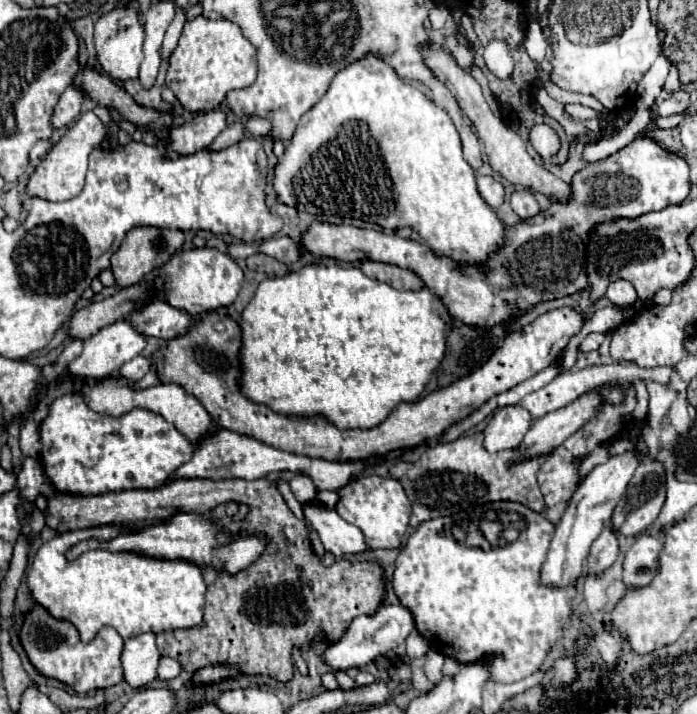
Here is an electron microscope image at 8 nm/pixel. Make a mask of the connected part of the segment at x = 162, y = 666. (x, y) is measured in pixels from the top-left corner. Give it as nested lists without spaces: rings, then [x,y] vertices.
[[[163,657],[163,659],[159,661],[159,675],[157,675],[157,679],[161,679],[161,681],[173,679],[173,677],[177,677],[181,671],[183,671],[183,667],[181,667],[179,661],[175,661],[175,659],[171,659],[171,657]]]

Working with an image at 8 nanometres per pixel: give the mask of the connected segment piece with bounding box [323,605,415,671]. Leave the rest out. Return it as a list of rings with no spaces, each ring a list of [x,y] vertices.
[[[381,605],[375,615],[359,615],[357,619],[353,619],[347,633],[337,643],[331,643],[323,651],[323,661],[335,671],[365,667],[369,661],[375,661],[379,655],[385,655],[387,651],[405,643],[407,635],[413,629],[415,629],[415,623],[409,609],[405,609],[403,605]]]

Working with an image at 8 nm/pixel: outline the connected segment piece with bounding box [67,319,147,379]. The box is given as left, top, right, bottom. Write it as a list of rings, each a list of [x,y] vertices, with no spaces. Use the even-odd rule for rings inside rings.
[[[123,319],[123,321],[117,321],[117,323],[111,323],[109,327],[103,327],[97,335],[93,335],[91,339],[85,341],[85,347],[83,347],[83,353],[73,359],[69,365],[67,365],[67,373],[71,375],[81,375],[81,377],[91,377],[91,379],[101,379],[101,377],[107,377],[111,373],[117,373],[121,369],[123,363],[131,361],[133,357],[137,357],[147,345],[147,335],[141,335],[131,321]]]

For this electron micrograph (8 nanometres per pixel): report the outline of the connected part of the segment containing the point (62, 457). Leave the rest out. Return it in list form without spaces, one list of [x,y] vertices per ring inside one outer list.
[[[61,395],[57,397],[47,417],[39,427],[40,442],[43,445],[41,463],[47,469],[47,477],[61,493],[73,495],[103,495],[109,491],[123,491],[123,489],[153,489],[169,481],[171,473],[187,463],[193,455],[193,443],[185,439],[171,423],[161,419],[161,415],[153,415],[145,409],[133,409],[131,413],[115,419],[107,415],[99,415],[91,411],[81,395]]]

